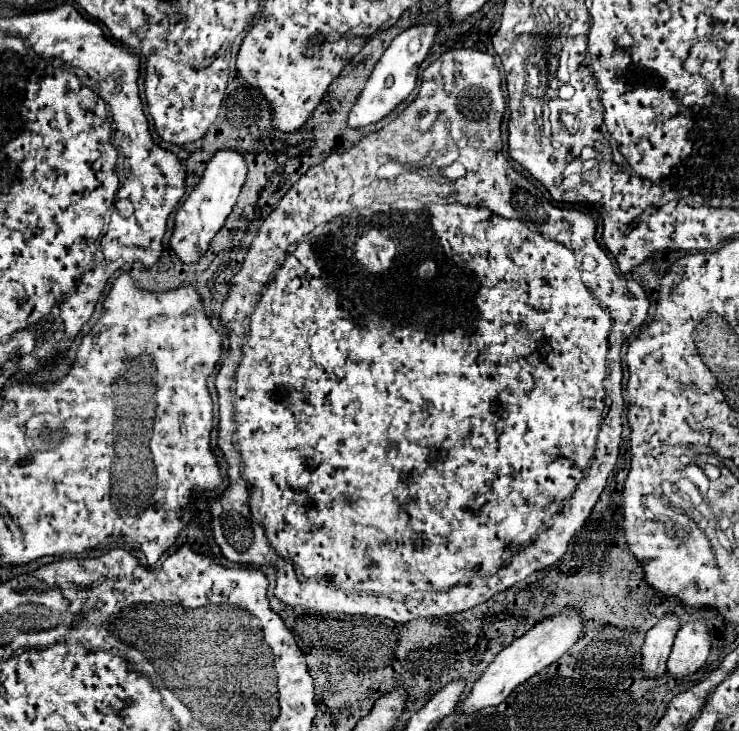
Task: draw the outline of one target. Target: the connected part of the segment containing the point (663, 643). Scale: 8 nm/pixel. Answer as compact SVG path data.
M664 613L660 621L646 633L642 647L642 667L646 677L658 677L666 671L666 661L680 629L680 619L676 613Z

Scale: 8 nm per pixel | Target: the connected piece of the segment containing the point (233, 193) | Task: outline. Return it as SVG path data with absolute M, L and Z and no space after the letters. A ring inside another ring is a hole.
M218 149L212 155L200 183L194 187L190 197L182 203L182 207L176 213L176 225L174 225L174 233L170 237L170 247L176 251L176 255L184 263L194 263L200 259L202 253L206 253L212 237L220 231L228 213L236 205L236 197L244 185L246 173L248 173L248 165L240 151Z

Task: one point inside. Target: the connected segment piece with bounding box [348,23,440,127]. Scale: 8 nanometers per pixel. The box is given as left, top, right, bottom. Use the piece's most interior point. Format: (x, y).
(394, 76)

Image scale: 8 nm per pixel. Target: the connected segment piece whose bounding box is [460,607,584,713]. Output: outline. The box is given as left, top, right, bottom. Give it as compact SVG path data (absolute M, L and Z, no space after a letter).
M564 607L558 615L536 623L530 631L526 631L522 637L512 641L508 647L504 647L496 655L494 663L488 665L488 669L482 673L482 677L472 687L472 691L470 691L468 699L464 701L464 705L460 707L460 711L472 713L482 707L500 705L520 683L524 683L534 673L548 667L550 663L558 661L580 639L582 631L584 631L584 619L582 619L582 611L578 607Z

